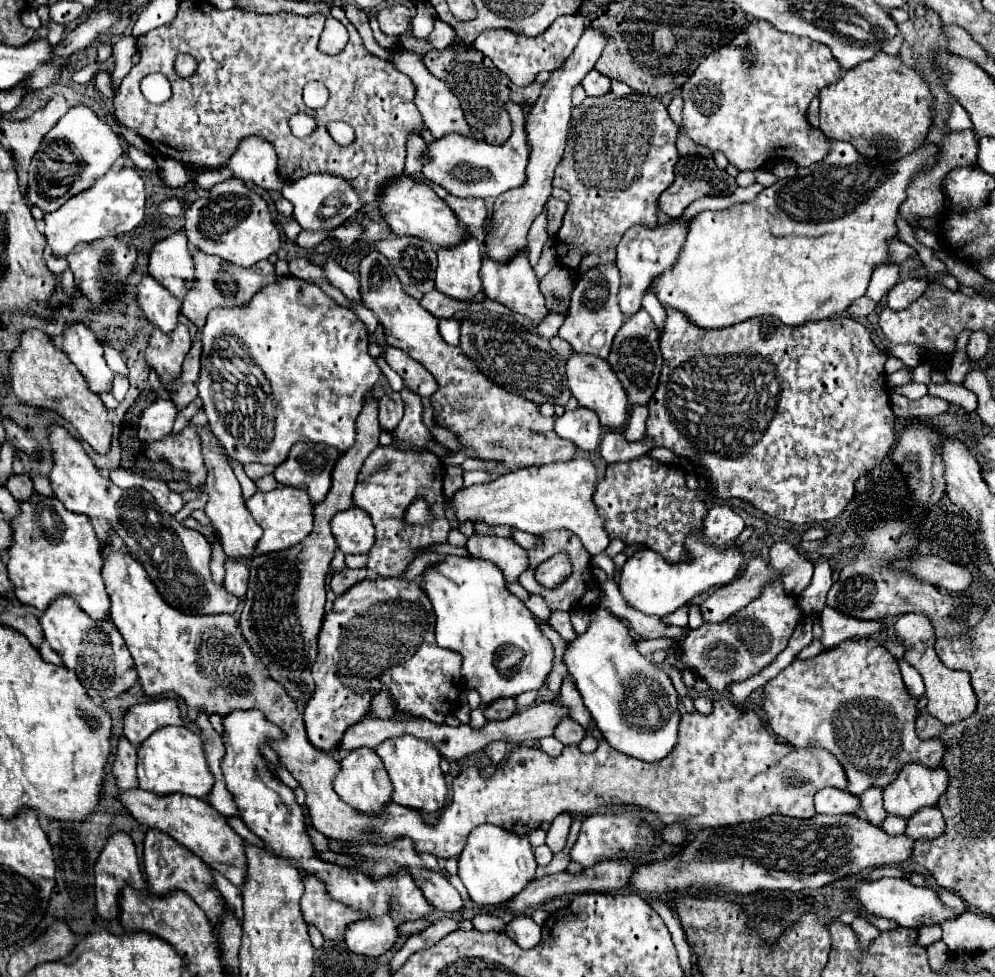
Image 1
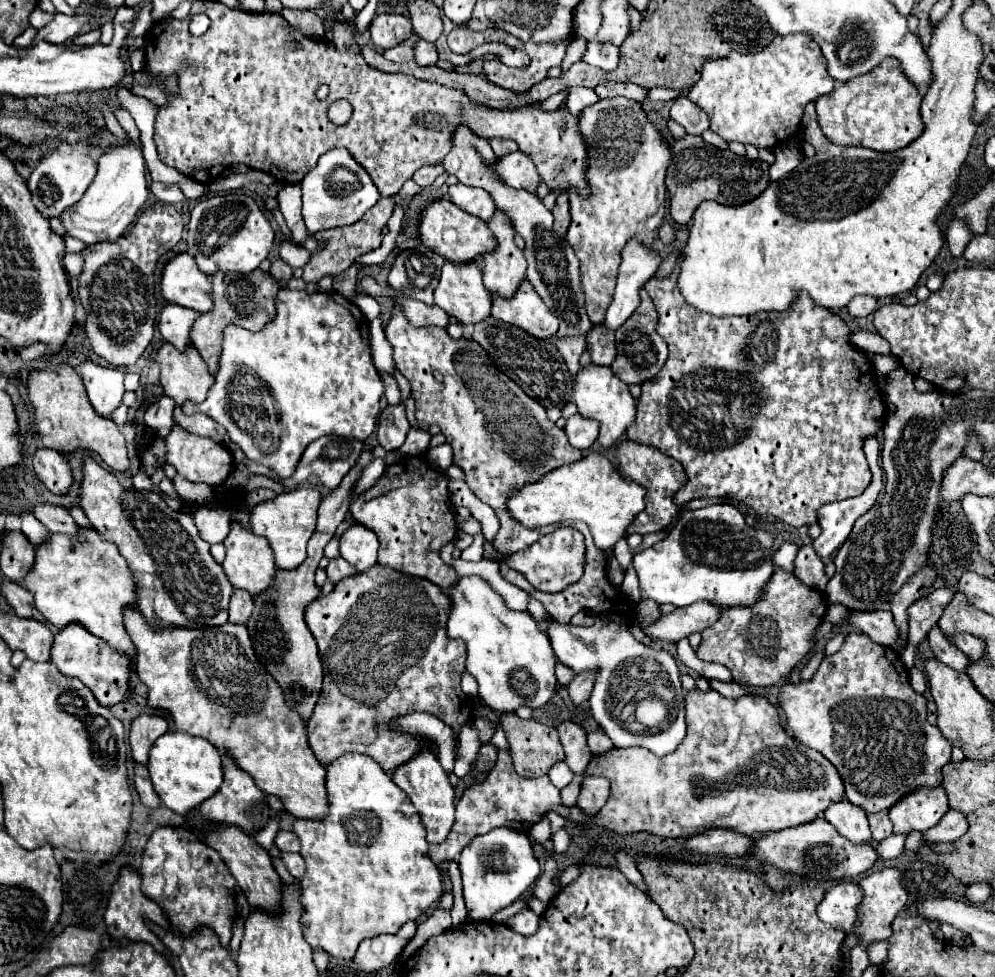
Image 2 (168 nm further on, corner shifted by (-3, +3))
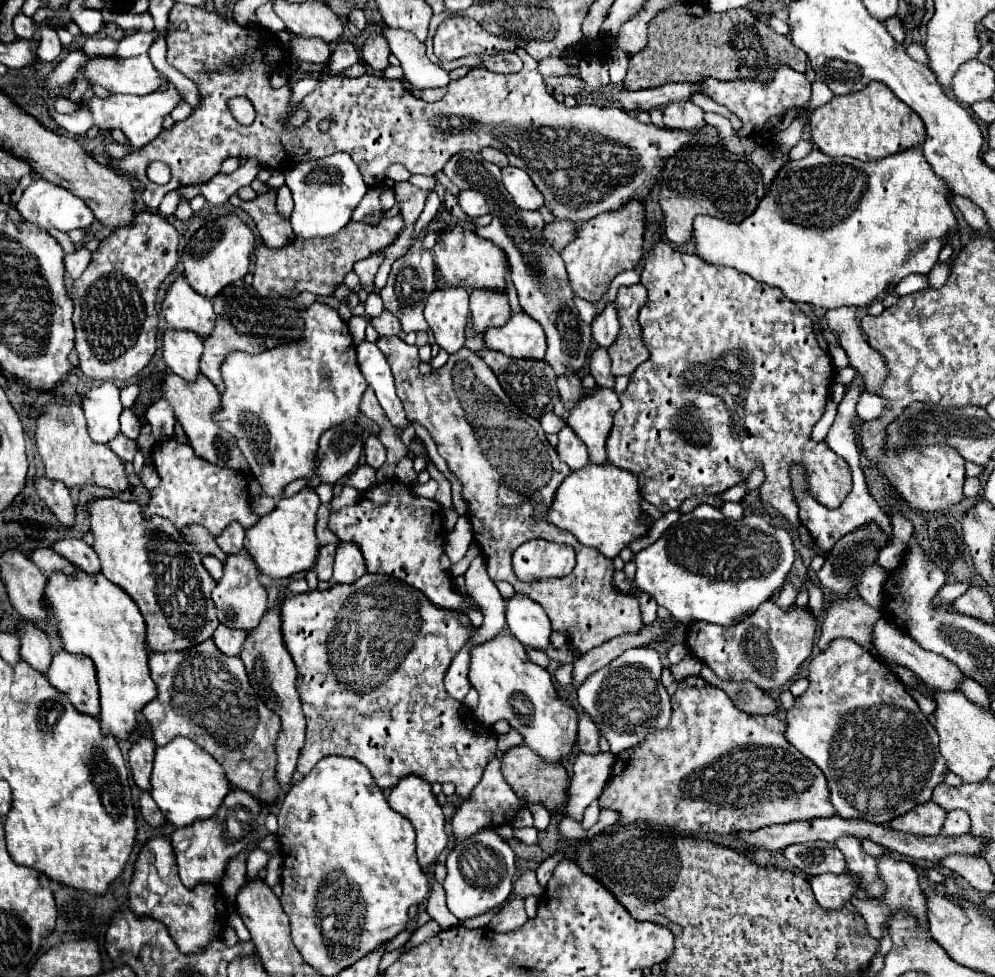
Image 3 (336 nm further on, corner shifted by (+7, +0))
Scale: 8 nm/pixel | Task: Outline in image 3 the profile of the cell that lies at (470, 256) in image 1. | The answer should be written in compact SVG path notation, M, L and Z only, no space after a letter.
M446 287L436 289L426 299L424 317L436 337L440 349L448 355L464 347L464 329L468 319L468 289Z

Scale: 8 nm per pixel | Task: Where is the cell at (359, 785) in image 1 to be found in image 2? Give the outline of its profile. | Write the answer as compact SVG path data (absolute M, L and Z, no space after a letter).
M342 754L340 760L330 762L326 766L328 774L326 774L326 790L328 790L328 802L330 802L330 814L328 818L316 822L316 820L302 820L298 818L294 822L294 834L300 838L302 842L302 858L306 860L306 874L302 878L302 886L304 886L304 896L302 896L302 906L304 906L304 914L302 914L302 926L304 926L304 938L312 948L324 948L330 956L338 956L338 958L354 958L358 944L364 938L372 938L378 934L396 934L400 930L402 924L416 920L424 910L432 908L444 894L444 886L442 886L442 874L438 870L438 866L430 860L428 856L428 842L426 842L426 834L424 834L424 826L420 822L420 816L416 814L416 808L412 806L408 794L404 794L402 788L398 788L392 780L392 774L384 772L382 766L372 760L366 754Z

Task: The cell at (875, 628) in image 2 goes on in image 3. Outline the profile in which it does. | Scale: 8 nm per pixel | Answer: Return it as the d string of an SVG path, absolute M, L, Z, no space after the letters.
M884 617L874 627L874 647L878 649L878 653L882 653L884 659L910 667L934 691L960 691L960 683L964 679L964 673L952 661L948 661L942 655L924 651L918 643L910 641L910 637L906 637L896 625L890 625Z

